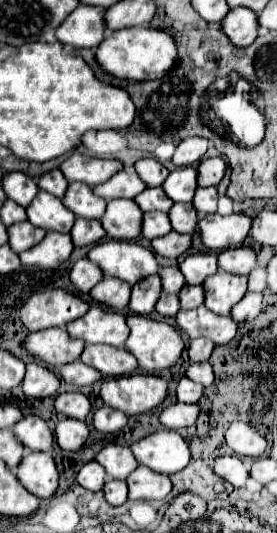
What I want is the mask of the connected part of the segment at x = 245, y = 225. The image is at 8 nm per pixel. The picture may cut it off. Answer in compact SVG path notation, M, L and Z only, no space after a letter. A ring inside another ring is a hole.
M215 212L197 220L199 238L203 246L209 250L221 250L241 244L249 234L249 226L251 218L245 214L221 216ZM231 238L243 238L243 240L231 240Z

